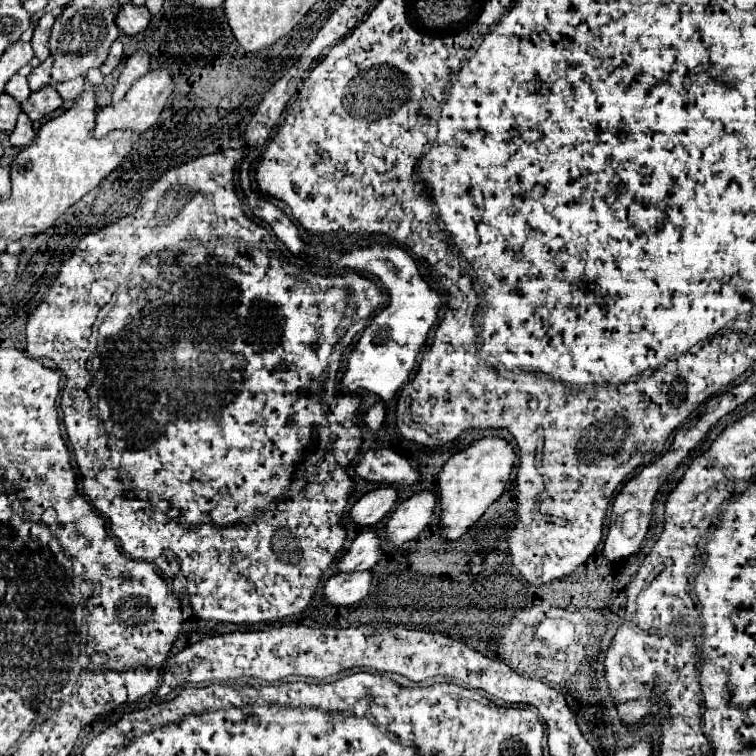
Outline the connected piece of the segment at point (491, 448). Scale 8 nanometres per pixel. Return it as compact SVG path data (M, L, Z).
M487 435L475 439L469 447L451 455L439 473L439 499L441 499L441 525L443 539L459 539L483 513L501 497L515 467L515 449L511 441L501 435Z

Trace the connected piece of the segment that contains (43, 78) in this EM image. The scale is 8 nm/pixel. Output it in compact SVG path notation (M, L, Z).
M49 57L49 59L45 59L39 67L35 67L35 69L31 71L31 75L27 77L27 79L29 79L29 87L31 87L31 91L37 91L37 89L45 87L47 83L51 83L51 79L49 79L51 65L53 65L53 59Z

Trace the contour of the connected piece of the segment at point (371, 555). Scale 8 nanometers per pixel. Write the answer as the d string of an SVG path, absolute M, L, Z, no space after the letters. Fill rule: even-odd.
M365 529L357 535L351 549L345 553L341 563L337 563L335 573L347 571L367 571L383 557L383 539L373 531Z

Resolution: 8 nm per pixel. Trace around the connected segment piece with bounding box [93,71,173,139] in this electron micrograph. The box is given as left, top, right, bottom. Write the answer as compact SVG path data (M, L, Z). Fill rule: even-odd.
M149 71L145 77L141 77L127 91L127 95L119 103L101 107L97 111L97 121L95 121L93 137L95 139L101 139L101 137L109 135L115 129L133 131L133 133L145 133L159 119L159 115L161 115L161 111L165 107L165 99L169 97L169 91L173 91L173 81L169 79L169 75L165 75L165 71Z

